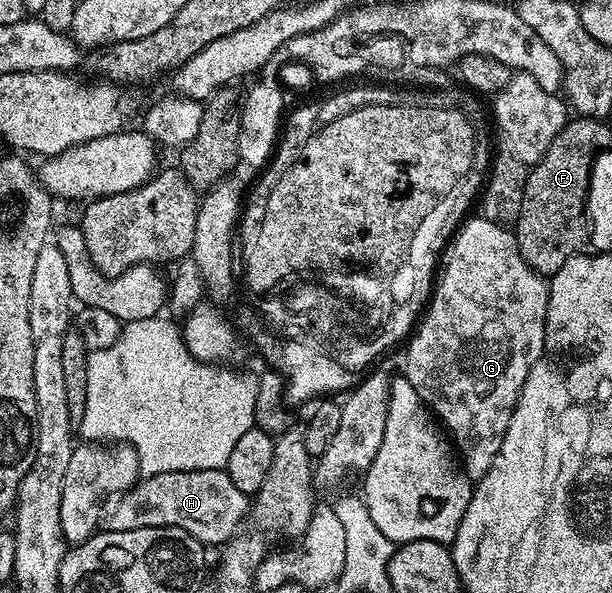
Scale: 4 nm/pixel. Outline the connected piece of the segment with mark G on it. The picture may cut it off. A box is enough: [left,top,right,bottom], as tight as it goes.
[405,215,549,479]

